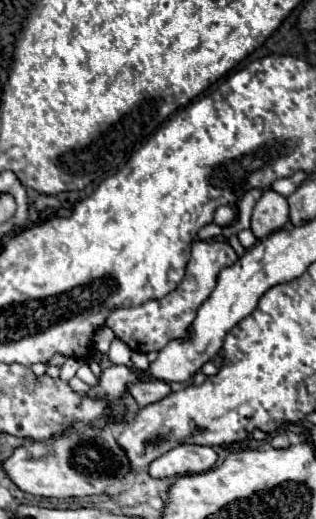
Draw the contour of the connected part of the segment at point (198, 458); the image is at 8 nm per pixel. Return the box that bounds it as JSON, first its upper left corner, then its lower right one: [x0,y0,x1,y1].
[148,444,218,478]

